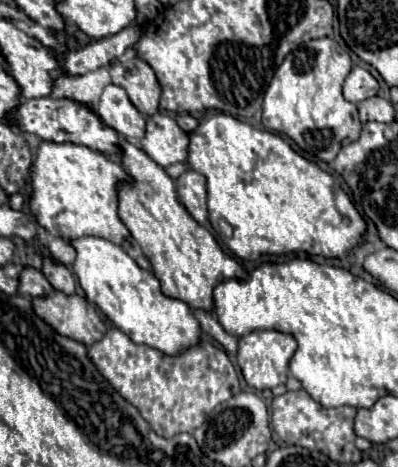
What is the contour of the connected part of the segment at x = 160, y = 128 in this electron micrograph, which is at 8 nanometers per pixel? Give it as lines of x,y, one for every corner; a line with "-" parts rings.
154,114
146,120
146,136
142,150
160,166
170,166
186,160
186,132
168,114

